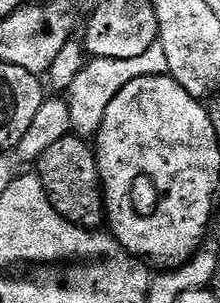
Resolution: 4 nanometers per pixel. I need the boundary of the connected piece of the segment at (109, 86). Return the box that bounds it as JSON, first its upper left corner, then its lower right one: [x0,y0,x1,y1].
[68,44,169,136]

